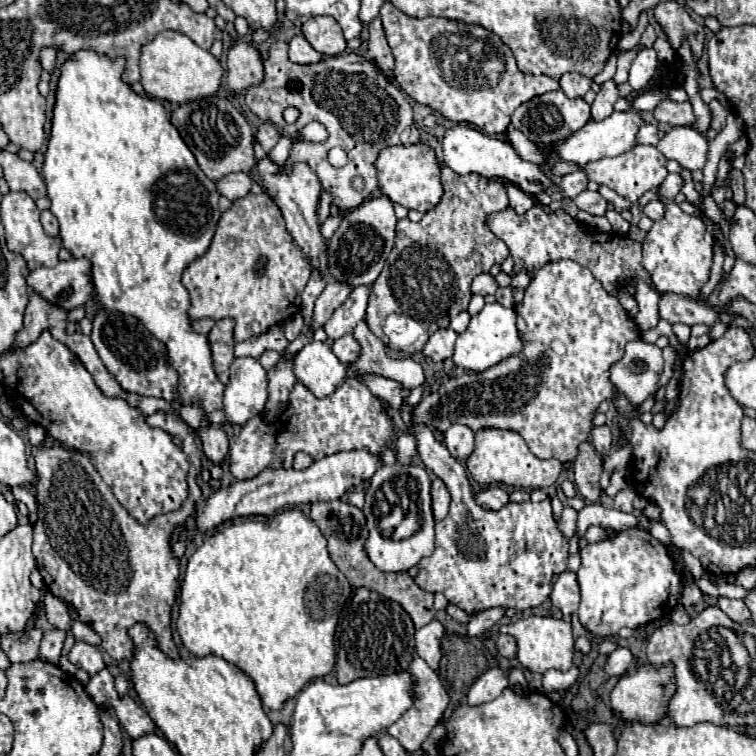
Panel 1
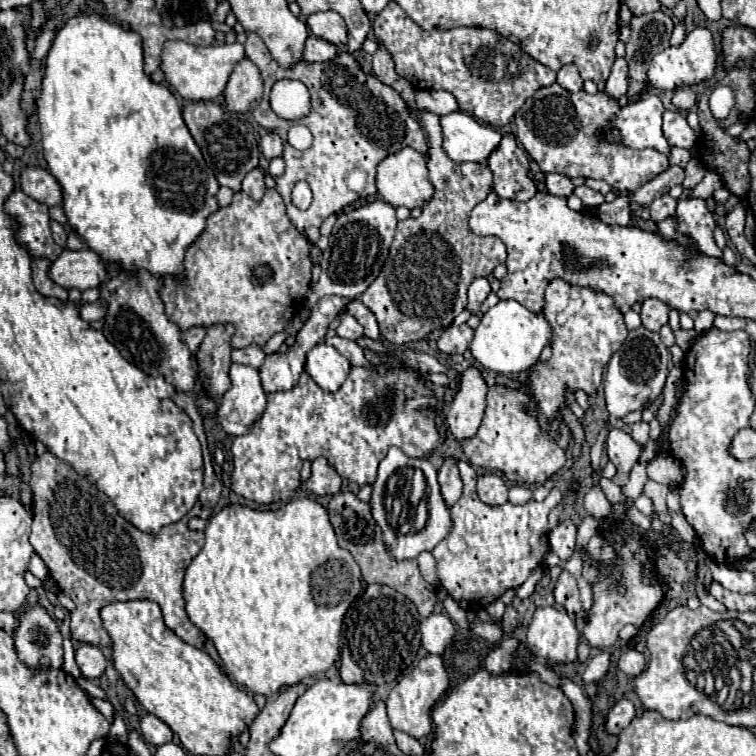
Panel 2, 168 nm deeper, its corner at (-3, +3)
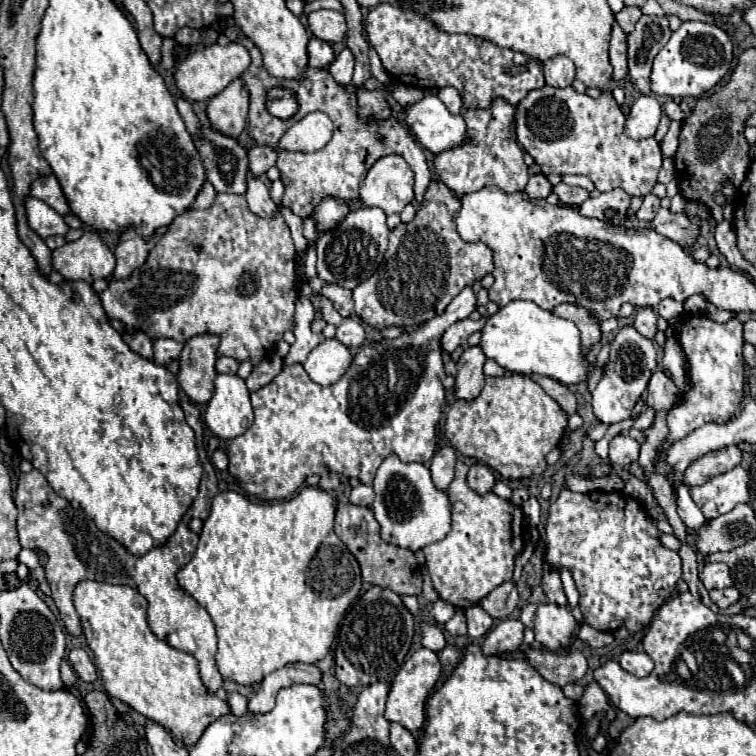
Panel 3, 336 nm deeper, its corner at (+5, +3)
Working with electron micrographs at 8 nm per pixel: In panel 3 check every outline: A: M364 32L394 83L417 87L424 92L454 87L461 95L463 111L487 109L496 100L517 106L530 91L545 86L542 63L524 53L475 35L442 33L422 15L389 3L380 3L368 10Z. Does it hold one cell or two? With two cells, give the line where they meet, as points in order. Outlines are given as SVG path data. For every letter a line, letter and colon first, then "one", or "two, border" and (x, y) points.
A: one

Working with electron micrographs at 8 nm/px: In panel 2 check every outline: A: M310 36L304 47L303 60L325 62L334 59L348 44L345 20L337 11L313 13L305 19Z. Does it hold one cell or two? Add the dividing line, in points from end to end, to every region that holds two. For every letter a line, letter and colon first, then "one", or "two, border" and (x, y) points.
A: two, border (310, 34), (312, 33), (324, 38), (339, 49)

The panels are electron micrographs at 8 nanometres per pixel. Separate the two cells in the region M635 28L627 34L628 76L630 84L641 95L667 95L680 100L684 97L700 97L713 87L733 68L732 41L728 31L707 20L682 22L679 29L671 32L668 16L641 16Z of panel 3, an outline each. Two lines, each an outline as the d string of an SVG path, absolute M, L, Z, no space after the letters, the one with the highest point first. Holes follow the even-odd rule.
M641 16L635 28L627 34L628 76L630 84L641 95L652 94L650 73L653 58L671 37L668 16Z
M693 20L682 22L656 57L653 58L650 73L650 89L656 96L667 95L680 100L684 97L700 97L710 92L713 87L733 68L732 41L728 31L712 24L707 20Z

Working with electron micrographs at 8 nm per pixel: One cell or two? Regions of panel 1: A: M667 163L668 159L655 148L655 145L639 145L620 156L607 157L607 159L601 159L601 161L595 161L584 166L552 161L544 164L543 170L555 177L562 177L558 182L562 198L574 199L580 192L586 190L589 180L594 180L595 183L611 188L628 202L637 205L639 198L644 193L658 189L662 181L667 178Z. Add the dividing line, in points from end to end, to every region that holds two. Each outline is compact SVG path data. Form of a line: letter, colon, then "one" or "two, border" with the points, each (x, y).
A: two, border (562, 177), (566, 173), (582, 168), (589, 179)

